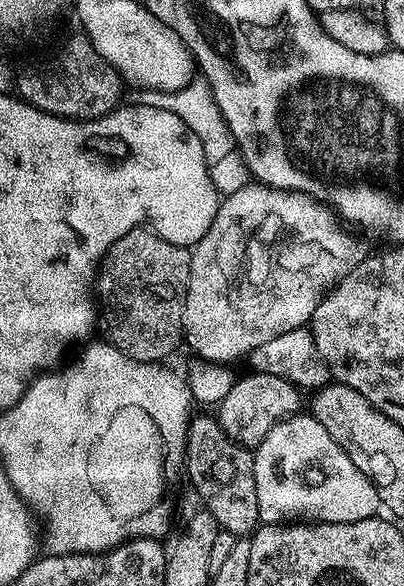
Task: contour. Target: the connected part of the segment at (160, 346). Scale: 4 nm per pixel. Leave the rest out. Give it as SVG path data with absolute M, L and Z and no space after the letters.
M146 226L136 227L117 240L99 265L93 291L97 296L97 323L103 327L102 338L125 353L127 359L142 363L163 363L184 342L183 306L191 268L191 251L173 245Z

